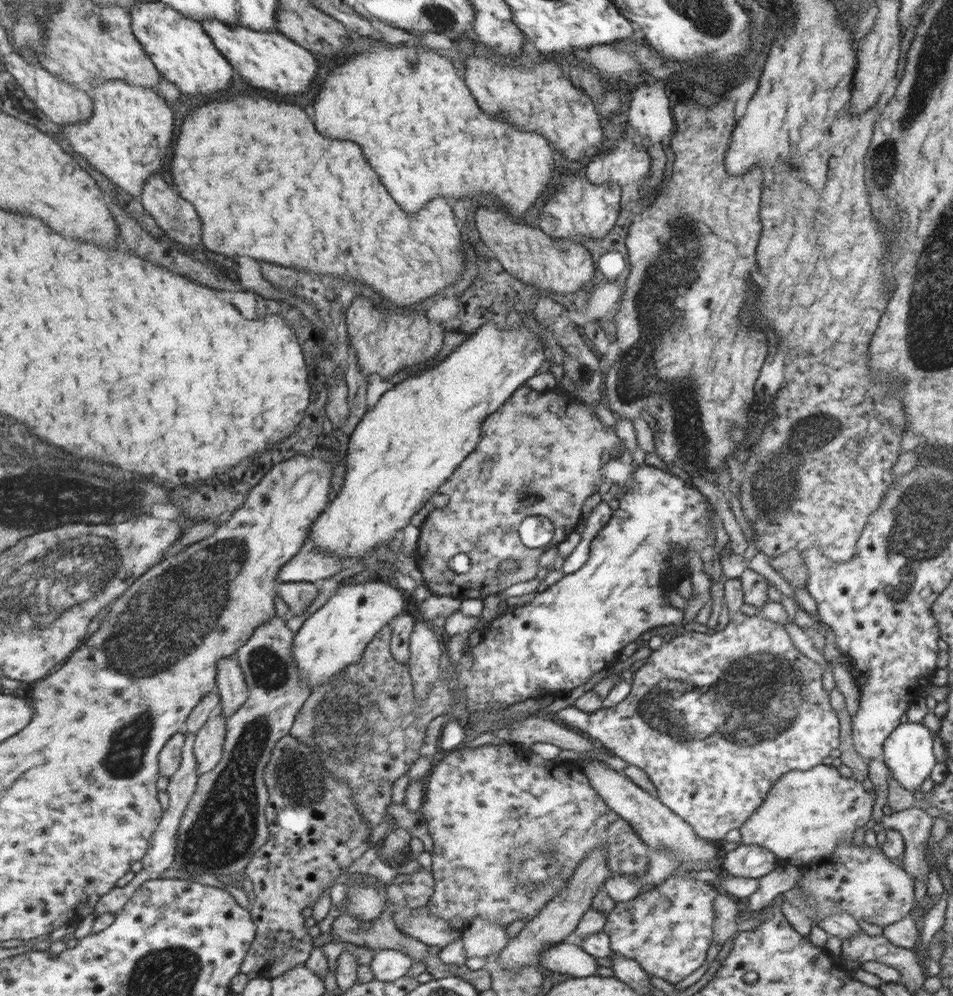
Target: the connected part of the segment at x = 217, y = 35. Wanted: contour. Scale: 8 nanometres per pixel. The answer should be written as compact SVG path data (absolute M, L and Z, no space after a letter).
M216 17L206 19L203 26L229 61L242 72L242 76L246 76L258 88L278 94L304 94L318 78L318 58L278 29L260 31L246 26L231 26Z

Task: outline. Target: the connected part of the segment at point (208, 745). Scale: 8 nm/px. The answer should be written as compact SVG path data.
M220 709L197 734L196 757L201 775L217 769L226 753L229 736L229 718Z

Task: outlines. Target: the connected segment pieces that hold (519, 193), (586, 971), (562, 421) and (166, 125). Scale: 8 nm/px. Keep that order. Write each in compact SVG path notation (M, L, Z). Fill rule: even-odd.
M372 44L366 52L352 56L348 62L335 68L336 70L332 70L332 74L328 75L320 86L318 100L314 104L314 108L318 110L316 122L322 130L322 134L330 134L332 138L354 138L354 142L362 142L362 150L366 150L366 154L370 154L370 162L374 162L374 170L378 170L378 174L382 174L382 182L386 182L386 186L390 186L390 194L394 194L394 198L398 198L398 202L402 202L402 206L406 206L406 210L418 212L436 194L444 196L444 198L458 198L458 196L468 196L472 192L474 194L484 192L484 194L496 196L496 200L502 202L502 205L510 210L510 214L524 218L524 212L536 202L536 196L540 196L546 190L546 186L550 186L550 182L546 182L546 180L550 180L550 174L552 174L554 154L548 146L548 140L538 131L518 129L518 127L514 127L514 124L504 122L504 118L490 118L486 112L482 112L480 106L476 104L476 100L472 98L470 90L462 82L462 78L456 74L454 64L446 56L424 50L420 46L408 46L408 44L406 46L374 46Z
M575 941L550 945L540 953L541 969L546 974L570 974L574 977L589 977L600 966L595 957L588 954Z
M522 385L517 392L514 392L514 398L510 397L510 406L506 406L506 410L498 409L494 412L494 418L490 418L490 422L486 422L486 438L482 438L482 442L478 442L477 448L473 450L472 454L465 458L461 462L460 468L453 473L453 476L441 486L440 492L442 494L448 494L449 504L442 509L435 509L430 513L423 524L420 526L421 533L417 541L417 550L415 551L415 560L417 566L423 574L424 585L429 588L431 594L444 595L448 594L454 596L460 600L466 600L468 598L484 599L486 596L494 593L499 593L504 589L512 586L512 584L518 584L518 582L526 582L532 580L537 575L541 574L540 568L538 568L538 558L541 554L544 554L546 550L554 546L559 545L563 540L566 540L567 536L573 532L578 526L578 522L582 517L582 510L589 496L596 494L596 490L602 486L604 478L602 478L602 459L603 456L608 453L610 455L620 455L620 448L622 448L622 440L616 435L614 429L604 425L600 421L600 418L596 415L588 405L580 406L578 401L570 395L570 392L562 393L556 390L537 391L529 386ZM534 493L538 497L539 502L536 502L533 506L528 507L525 504L525 500L522 500L522 495L530 495ZM530 515L542 515L548 517L554 525L554 537L550 539L548 544L540 548L528 548L519 537L518 528L519 523L522 522L527 516ZM504 560L514 560L517 563L517 568L514 571L508 571L508 573L502 573L498 571L500 562ZM452 584L460 584L459 590L450 590L448 586Z
M98 79L91 95L96 106L94 115L88 121L68 125L65 135L74 150L92 166L116 186L142 200L146 181L160 173L160 164L166 160L170 136L174 142L174 110L158 90L123 80Z

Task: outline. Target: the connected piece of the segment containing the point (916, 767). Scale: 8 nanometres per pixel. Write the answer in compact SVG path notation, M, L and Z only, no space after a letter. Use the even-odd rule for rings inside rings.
M906 722L898 725L896 732L885 742L882 759L888 766L892 776L890 778L898 780L903 788L914 792L930 776L930 770L934 768L934 752L932 752L932 732L920 724L920 722Z

